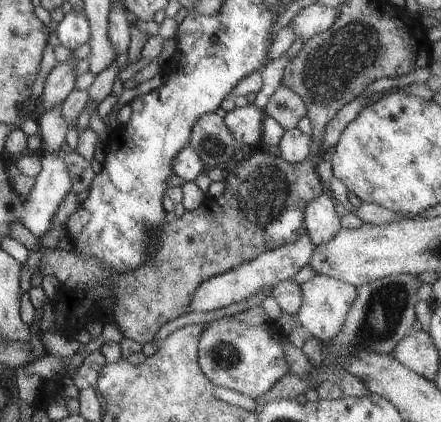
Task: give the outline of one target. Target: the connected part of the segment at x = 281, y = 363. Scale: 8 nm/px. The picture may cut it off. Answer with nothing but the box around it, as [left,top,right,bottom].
[198,317,290,399]

